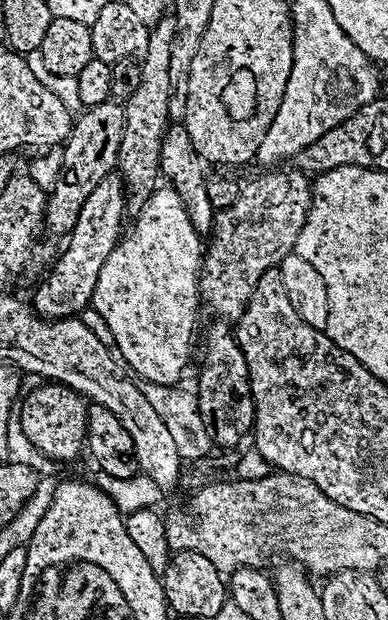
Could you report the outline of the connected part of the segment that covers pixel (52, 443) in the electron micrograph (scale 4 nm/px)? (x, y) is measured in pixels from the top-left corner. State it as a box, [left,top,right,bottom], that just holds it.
[21,382,88,462]

